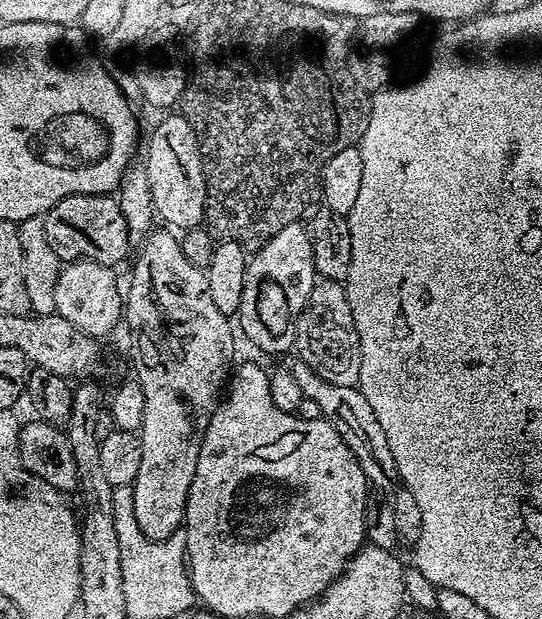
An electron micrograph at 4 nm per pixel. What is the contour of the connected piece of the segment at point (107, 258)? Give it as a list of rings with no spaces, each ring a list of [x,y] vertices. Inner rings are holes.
[[[101,194],[98,196],[67,196],[44,213],[44,225],[46,226],[46,238],[50,246],[54,246],[54,254],[58,254],[61,261],[71,262],[73,260],[92,260],[107,268],[115,269],[128,256],[130,241],[128,238],[128,227],[126,218],[120,213],[120,201],[115,195]]]

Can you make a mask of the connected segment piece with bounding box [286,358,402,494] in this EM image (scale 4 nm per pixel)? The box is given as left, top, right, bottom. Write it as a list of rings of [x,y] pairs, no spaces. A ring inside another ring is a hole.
[[[292,358],[289,362],[286,375],[298,382],[304,391],[305,400],[318,402],[321,417],[336,427],[338,434],[362,466],[369,485],[378,492],[395,493],[396,489],[401,487],[402,481],[398,474],[398,466],[394,462],[394,454],[390,454],[390,442],[386,442],[386,434],[382,434],[382,426],[378,426],[378,418],[374,418],[374,409],[370,407],[370,402],[366,402],[359,387],[334,386],[318,378],[318,374],[314,374],[314,370],[310,370],[310,366],[306,366],[306,362],[298,358]]]

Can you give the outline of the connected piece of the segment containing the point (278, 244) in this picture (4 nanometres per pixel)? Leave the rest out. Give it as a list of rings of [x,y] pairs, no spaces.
[[[295,220],[283,230],[278,230],[266,246],[255,249],[248,260],[248,269],[244,279],[244,301],[240,303],[238,321],[244,336],[251,347],[261,348],[264,353],[284,352],[293,347],[296,342],[296,319],[302,314],[306,302],[310,298],[310,290],[318,282],[314,250],[312,249],[312,234],[307,223]]]

